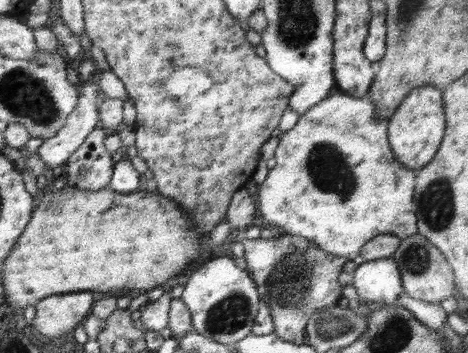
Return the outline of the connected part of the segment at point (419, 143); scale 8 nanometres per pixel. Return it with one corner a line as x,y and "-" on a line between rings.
419,87
407,94
405,101
395,111
395,119
388,119
388,140
391,151
403,166
413,171
423,169
439,149
439,143
445,131
441,93
443,91
437,87

